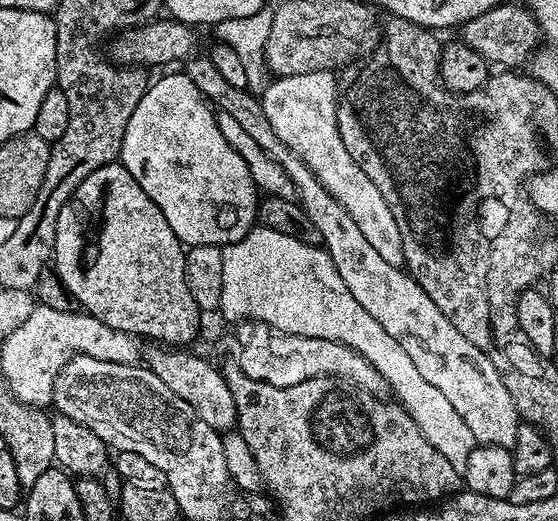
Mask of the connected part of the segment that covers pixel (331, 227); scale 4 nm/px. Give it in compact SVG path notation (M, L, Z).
M207 55L193 56L187 61L186 71L190 82L194 82L194 86L198 86L198 90L219 111L236 119L238 126L242 126L242 130L246 130L246 134L250 134L250 138L254 138L254 142L258 142L258 146L262 146L262 150L266 150L266 154L270 154L270 158L282 166L292 180L298 203L309 216L312 226L320 232L322 247L330 254L338 274L342 274L342 282L346 282L350 294L354 294L354 298L382 325L382 330L386 330L386 334L390 334L390 338L394 338L394 342L398 342L398 346L410 354L410 362L418 366L418 374L422 374L430 386L446 394L450 406L454 406L462 422L470 426L470 434L474 434L476 443L511 450L522 421L520 411L514 406L514 398L510 398L510 390L506 390L504 379L498 374L494 362L490 362L490 358L486 358L478 346L466 342L466 338L454 330L450 318L446 318L446 314L434 306L430 294L418 286L413 276L409 276L403 267L386 262L386 258L382 258L382 254L378 254L378 250L374 250L374 246L362 238L362 230L358 230L354 218L346 214L344 207L284 145L282 138L270 130L270 122L266 122L266 114L253 93L230 86L230 82L218 74L217 67Z

